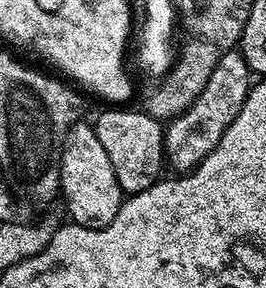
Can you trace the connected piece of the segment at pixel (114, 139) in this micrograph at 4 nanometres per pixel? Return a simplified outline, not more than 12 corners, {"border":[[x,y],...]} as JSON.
{"border":[[107,108],[97,136],[128,194],[160,181],[164,123]]}

